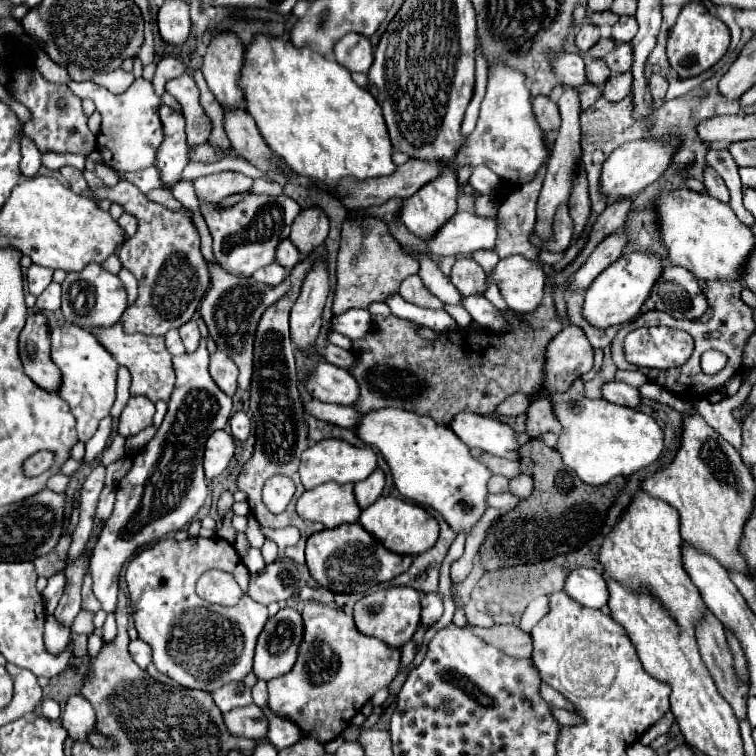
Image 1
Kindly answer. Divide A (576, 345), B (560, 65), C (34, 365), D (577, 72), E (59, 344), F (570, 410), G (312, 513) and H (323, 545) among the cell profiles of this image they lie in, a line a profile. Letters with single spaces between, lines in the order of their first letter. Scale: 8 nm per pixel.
A
B D
C
E
F
G
H

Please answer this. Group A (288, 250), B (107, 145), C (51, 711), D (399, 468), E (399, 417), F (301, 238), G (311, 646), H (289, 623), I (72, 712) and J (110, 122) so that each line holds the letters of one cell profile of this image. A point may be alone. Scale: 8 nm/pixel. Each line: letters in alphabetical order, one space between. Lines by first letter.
A
B J
C
D E
F
G
H
I

